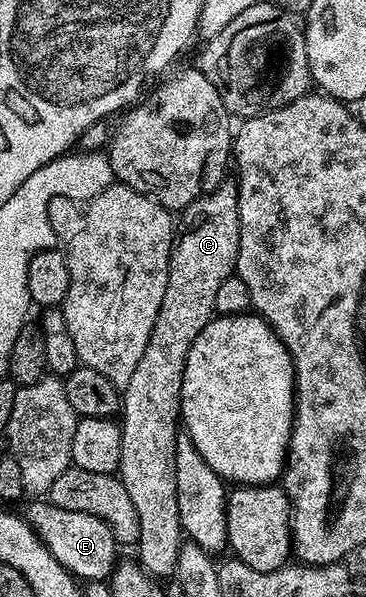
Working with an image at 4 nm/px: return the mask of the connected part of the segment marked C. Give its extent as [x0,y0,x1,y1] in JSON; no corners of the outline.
[117,180,239,578]

